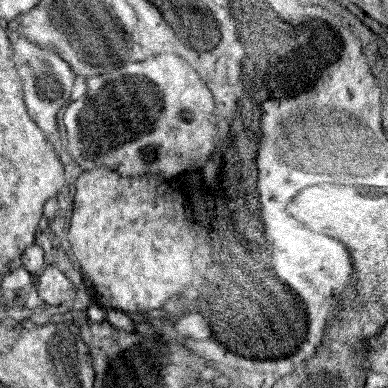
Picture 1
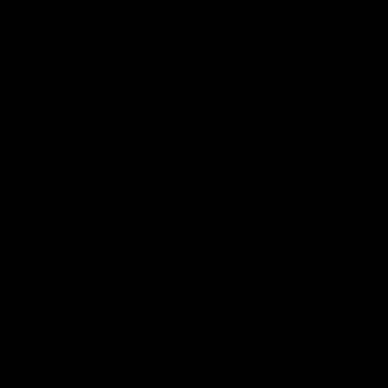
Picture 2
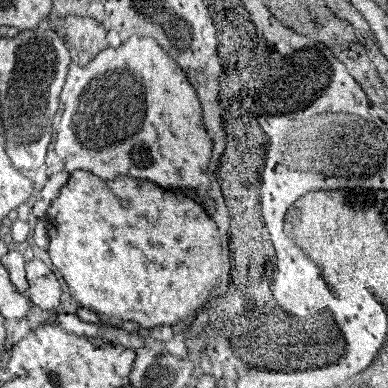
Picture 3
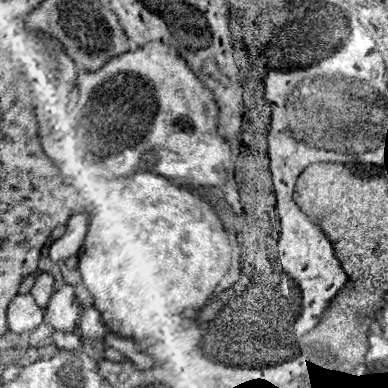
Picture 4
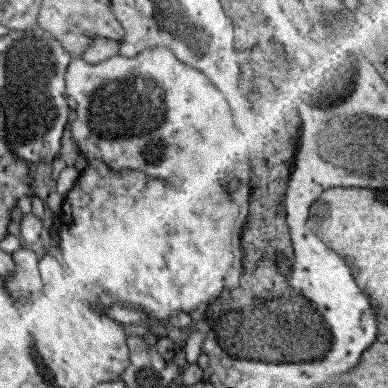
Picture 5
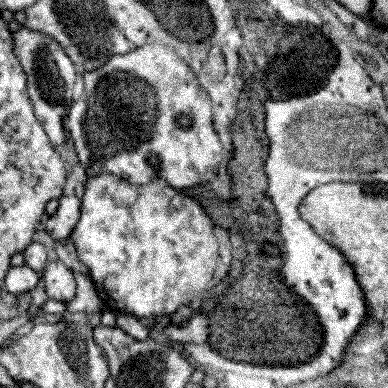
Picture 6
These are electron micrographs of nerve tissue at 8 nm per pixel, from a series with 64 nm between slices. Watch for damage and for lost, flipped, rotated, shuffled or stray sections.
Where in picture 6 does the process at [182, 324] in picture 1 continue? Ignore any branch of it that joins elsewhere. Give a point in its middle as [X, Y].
[196, 331]

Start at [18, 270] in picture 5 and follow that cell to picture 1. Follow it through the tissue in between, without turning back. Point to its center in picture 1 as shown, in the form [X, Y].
[34, 256]

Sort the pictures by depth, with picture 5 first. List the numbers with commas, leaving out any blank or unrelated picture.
5, 3, 4, 6, 1

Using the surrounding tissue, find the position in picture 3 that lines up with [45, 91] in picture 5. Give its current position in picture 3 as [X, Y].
[43, 96]

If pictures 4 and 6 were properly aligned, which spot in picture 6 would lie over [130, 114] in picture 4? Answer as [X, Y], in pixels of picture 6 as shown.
[135, 109]

